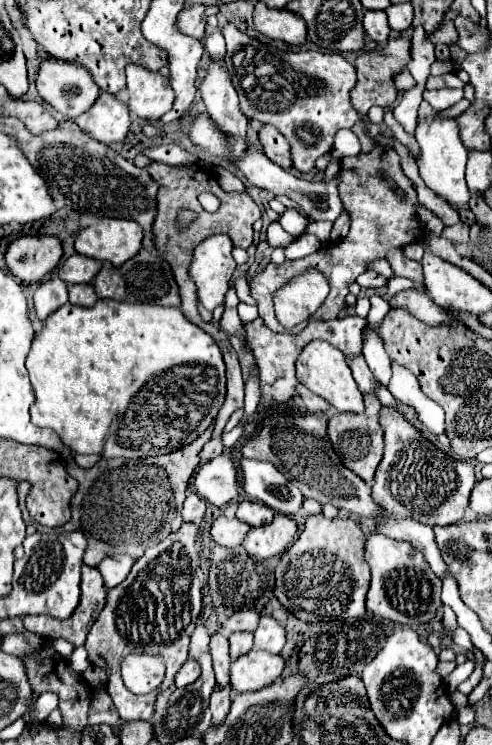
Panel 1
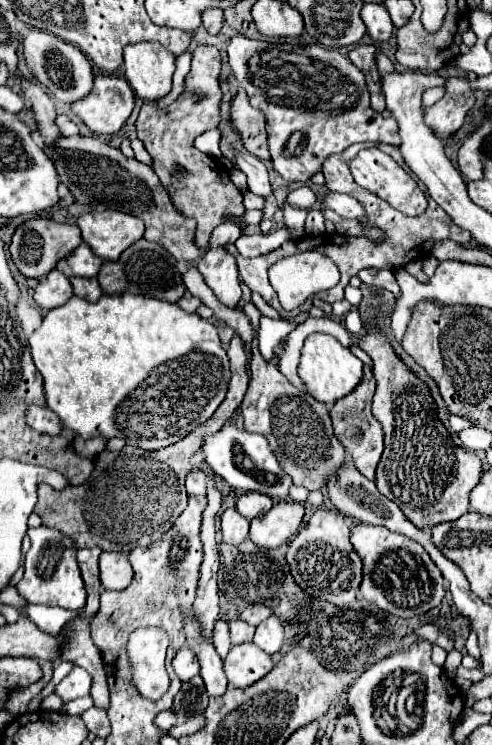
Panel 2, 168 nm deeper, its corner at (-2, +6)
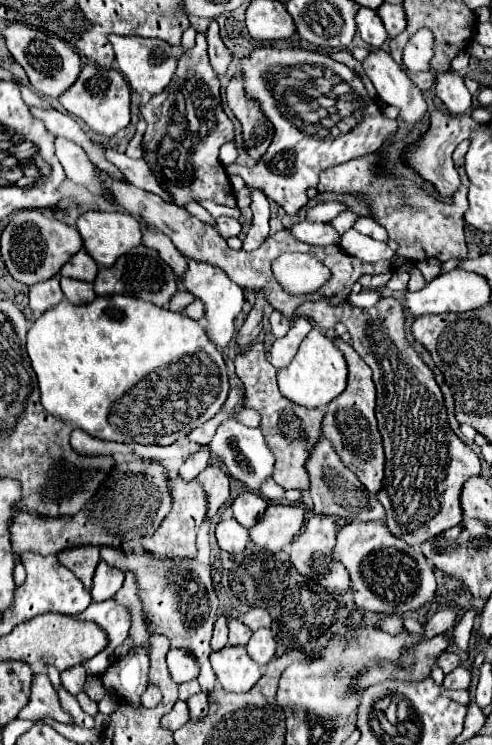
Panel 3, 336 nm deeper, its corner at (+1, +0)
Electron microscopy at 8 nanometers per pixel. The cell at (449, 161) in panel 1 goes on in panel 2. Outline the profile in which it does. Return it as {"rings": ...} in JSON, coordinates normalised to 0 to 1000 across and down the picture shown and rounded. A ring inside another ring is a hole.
{"rings":[[[915,103],[907,111],[907,128],[878,144],[858,144],[862,165],[898,189],[919,187],[943,168],[947,152],[963,141],[963,125],[943,106]]]}

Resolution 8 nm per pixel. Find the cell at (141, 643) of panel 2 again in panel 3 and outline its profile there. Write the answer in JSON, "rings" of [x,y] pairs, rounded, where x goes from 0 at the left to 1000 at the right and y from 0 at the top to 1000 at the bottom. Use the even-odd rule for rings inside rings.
{"rings":[[[303,919],[299,928],[287,933],[287,946],[291,949],[315,949],[327,944],[327,928],[319,919]]]}

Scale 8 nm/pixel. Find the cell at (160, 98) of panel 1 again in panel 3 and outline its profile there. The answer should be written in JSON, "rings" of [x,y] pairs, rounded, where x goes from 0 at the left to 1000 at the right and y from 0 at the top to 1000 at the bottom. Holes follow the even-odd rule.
{"rings":[[[226,47],[222,55],[234,66],[234,82],[242,87],[242,95],[250,98],[250,103],[258,103],[258,111],[266,114],[270,122],[315,128],[331,122],[331,117],[339,117],[360,90],[352,63],[339,55],[307,52],[307,50],[278,50],[278,47]]]}

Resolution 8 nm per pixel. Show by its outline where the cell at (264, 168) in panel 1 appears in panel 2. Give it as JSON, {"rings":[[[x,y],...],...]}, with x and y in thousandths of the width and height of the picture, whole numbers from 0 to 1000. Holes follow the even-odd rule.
{"rings":[[[663,256],[659,267],[654,267],[654,278],[683,283],[699,294],[728,294],[728,297],[740,294],[740,281],[732,278],[732,272],[699,259]]]}

